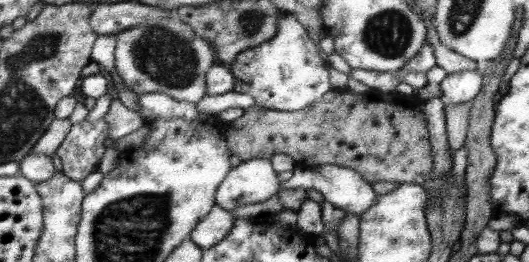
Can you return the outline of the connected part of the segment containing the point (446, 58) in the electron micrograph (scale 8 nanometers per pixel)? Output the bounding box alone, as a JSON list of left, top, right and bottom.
[422,16,480,74]

